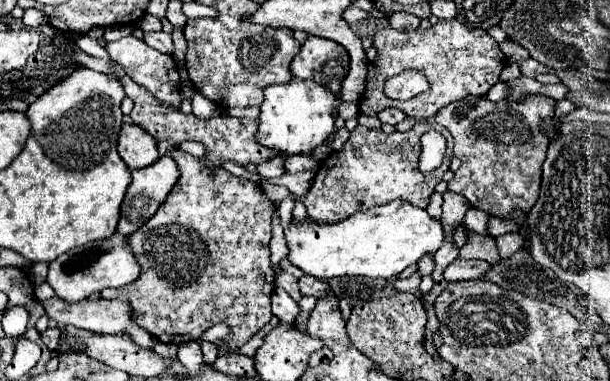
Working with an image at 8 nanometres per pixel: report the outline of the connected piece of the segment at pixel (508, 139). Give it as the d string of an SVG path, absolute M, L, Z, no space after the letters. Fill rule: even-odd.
M545 95L525 97L525 101L489 101L487 97L465 97L437 111L429 121L439 123L449 129L455 141L455 157L461 159L461 167L455 171L455 177L447 183L449 191L461 193L471 207L489 211L491 215L509 219L511 209L519 207L527 213L539 197L541 183L541 165L549 147L549 137L543 131L543 123L553 117L555 101Z

